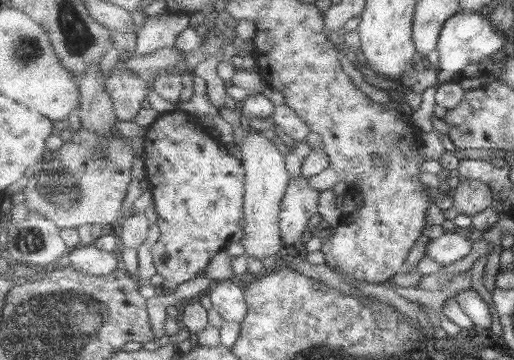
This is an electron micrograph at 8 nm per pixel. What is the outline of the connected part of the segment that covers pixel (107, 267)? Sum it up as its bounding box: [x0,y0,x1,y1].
[68,245,123,277]

